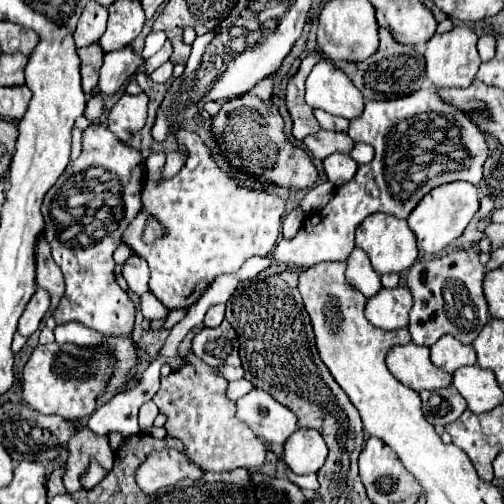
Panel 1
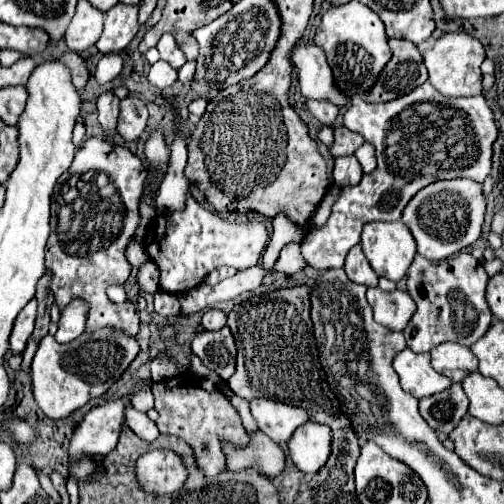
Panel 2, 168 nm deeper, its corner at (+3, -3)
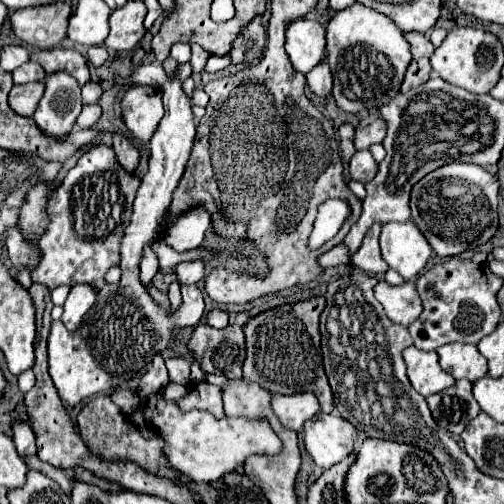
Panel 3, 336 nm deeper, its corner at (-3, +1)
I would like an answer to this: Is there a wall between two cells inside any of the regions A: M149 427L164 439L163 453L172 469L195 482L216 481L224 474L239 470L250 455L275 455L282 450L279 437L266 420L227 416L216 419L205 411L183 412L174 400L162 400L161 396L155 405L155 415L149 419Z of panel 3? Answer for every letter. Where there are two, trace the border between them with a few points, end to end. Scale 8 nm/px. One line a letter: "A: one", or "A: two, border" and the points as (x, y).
A: one

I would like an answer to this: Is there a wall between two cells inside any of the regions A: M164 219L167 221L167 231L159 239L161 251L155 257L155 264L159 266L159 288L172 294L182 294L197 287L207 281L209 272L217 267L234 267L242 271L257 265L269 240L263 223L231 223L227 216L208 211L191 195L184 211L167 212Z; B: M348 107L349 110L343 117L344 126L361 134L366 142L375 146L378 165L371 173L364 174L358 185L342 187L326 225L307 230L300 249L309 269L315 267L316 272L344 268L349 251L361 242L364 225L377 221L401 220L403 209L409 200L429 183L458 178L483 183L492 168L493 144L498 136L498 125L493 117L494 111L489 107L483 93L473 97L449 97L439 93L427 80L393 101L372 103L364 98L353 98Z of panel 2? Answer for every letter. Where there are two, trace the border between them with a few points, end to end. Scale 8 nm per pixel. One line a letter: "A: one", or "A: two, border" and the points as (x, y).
A: one
B: one

